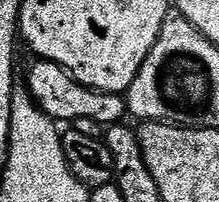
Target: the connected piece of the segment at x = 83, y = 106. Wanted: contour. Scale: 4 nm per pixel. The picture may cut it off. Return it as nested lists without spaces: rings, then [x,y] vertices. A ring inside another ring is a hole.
[[[34,60],[34,65],[30,67],[29,74],[25,77],[24,88],[33,96],[37,105],[55,122],[71,123],[75,119],[95,119],[95,123],[99,123],[103,127],[110,125],[120,125],[127,117],[127,101],[122,94],[108,93],[107,91],[99,91],[87,87],[83,83],[79,83],[74,79],[68,71],[60,69],[55,63],[50,61]]]

